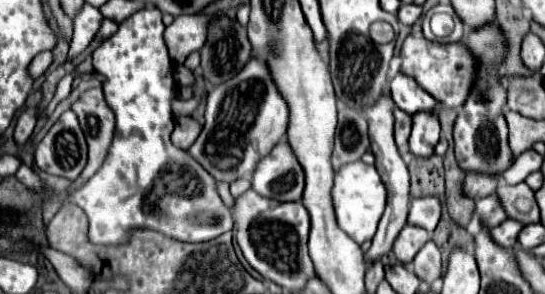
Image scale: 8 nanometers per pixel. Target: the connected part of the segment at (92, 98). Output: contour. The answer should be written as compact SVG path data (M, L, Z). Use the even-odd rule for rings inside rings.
M88 89L82 93L82 97L72 105L72 111L78 115L80 127L88 141L88 163L82 175L68 187L78 189L100 169L108 155L108 147L114 139L114 113L104 101L102 89Z

